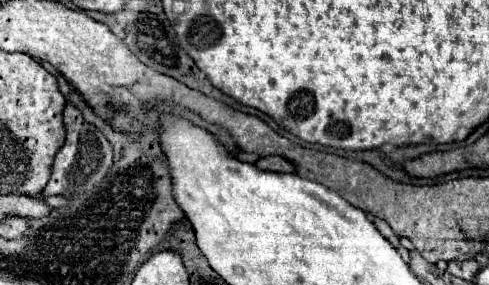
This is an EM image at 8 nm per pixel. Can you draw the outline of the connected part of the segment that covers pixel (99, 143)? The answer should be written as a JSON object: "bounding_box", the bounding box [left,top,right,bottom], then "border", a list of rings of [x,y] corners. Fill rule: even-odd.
{"bounding_box":[40,102,114,198],"border":[[[70,102],[64,108],[64,128],[66,128],[66,142],[54,158],[52,176],[50,176],[50,182],[46,184],[44,192],[40,194],[42,198],[56,196],[56,194],[70,196],[70,194],[88,192],[106,178],[106,174],[114,162],[112,160],[112,146],[106,140],[106,136],[94,124],[86,122],[82,118],[82,112],[76,106],[72,106]]]}

